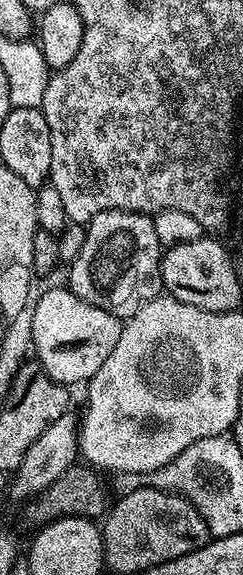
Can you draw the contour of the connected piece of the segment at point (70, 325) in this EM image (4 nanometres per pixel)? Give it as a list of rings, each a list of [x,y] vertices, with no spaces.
[[[67,287],[52,288],[49,292],[41,291],[36,297],[36,305],[34,306],[34,318],[32,319],[32,348],[34,349],[34,356],[40,359],[43,375],[47,376],[49,380],[53,380],[55,384],[63,384],[65,386],[73,386],[72,384],[83,385],[85,382],[92,379],[94,374],[98,374],[98,366],[102,366],[102,362],[106,362],[106,358],[110,358],[110,350],[114,350],[114,346],[118,346],[118,338],[122,334],[124,325],[121,317],[110,314],[106,310],[102,310],[93,304],[87,304],[82,298],[78,298]]]

